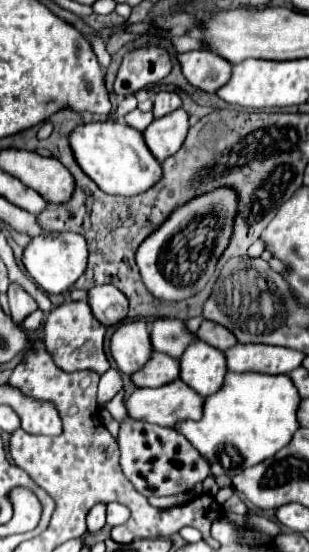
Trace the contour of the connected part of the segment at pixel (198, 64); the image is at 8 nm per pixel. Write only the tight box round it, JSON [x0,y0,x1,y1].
[177,50,233,92]

